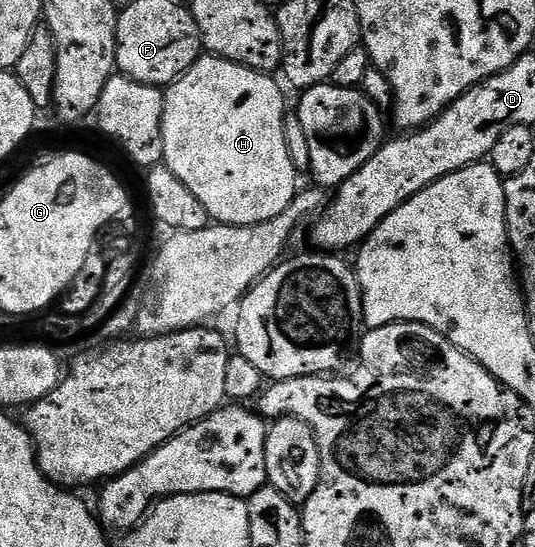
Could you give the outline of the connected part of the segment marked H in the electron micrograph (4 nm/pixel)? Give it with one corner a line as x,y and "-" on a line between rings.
201,54
194,66
185,75
180,76
173,83
167,84
164,91
164,116
162,117
162,137
164,138
164,161
163,166
170,168
174,177
202,201
202,205
208,210
209,216
217,224
229,227
241,227
242,225
254,225
262,221
270,221
290,205
290,201
295,197
298,190
296,178
298,172
294,161
290,161
290,153
286,149
286,133
284,132
284,95
280,92
280,87
275,83
271,74
263,71
255,71
249,67
243,67
237,63
231,63
225,59
218,58
217,55

